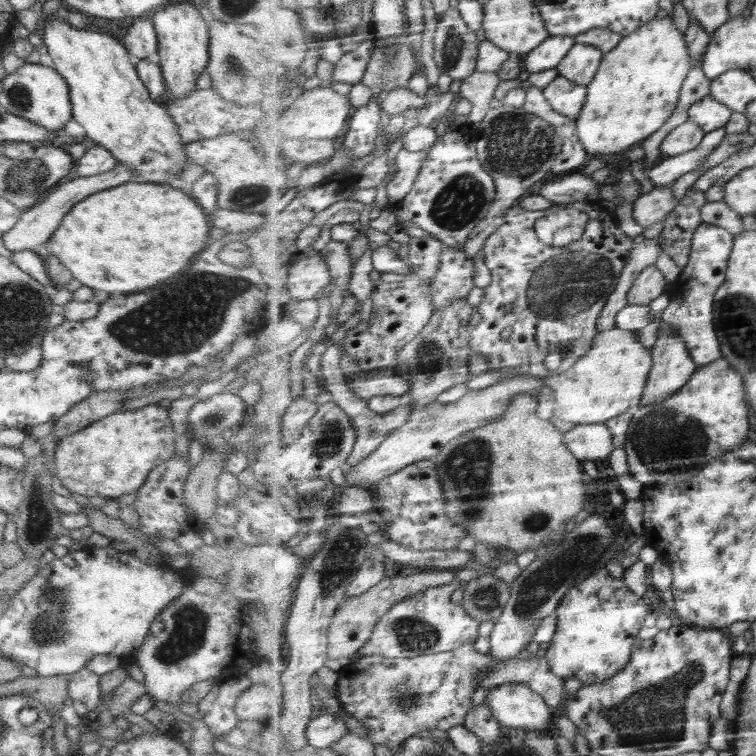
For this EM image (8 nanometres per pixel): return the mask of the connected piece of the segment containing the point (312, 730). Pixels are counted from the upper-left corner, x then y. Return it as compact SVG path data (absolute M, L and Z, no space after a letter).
M327 712L312 720L307 731L309 745L324 749L334 747L347 734L350 734L350 728L346 720Z

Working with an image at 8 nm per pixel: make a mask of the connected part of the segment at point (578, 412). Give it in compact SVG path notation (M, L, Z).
M617 326L599 333L591 352L564 374L536 376L554 390L555 414L576 425L606 423L624 412L634 412L643 403L655 366L653 352L644 346L638 331Z

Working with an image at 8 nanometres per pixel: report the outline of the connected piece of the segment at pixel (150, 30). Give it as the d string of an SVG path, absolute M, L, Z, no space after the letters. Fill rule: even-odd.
M149 17L133 19L132 26L126 36L120 34L123 45L131 56L138 59L159 61L157 34ZM138 20L138 22L136 22Z

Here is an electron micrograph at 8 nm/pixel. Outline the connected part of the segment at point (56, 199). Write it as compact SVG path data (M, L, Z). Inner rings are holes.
M118 162L115 168L109 170L106 174L88 176L88 178L74 178L70 182L64 182L64 184L52 188L46 199L36 202L34 207L26 211L22 211L18 223L11 230L3 234L4 247L14 253L18 251L33 251L36 246L45 245L50 237L54 235L60 223L62 223L64 214L68 214L76 202L84 200L86 196L90 196L90 194L94 194L98 190L104 190L104 188L118 186L122 182L131 181L134 175L125 164Z

